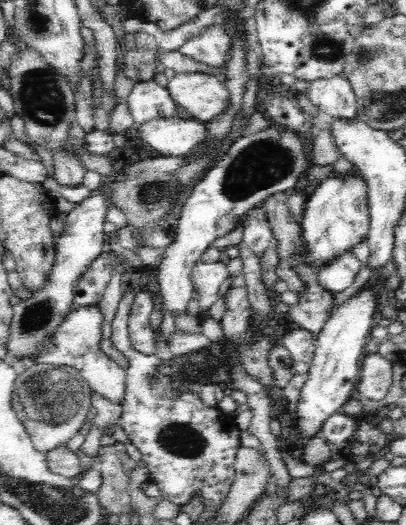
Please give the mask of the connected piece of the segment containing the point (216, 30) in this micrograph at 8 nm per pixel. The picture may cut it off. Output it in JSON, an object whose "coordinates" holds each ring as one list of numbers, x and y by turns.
{"coordinates":[[220,24,209,26,199,39,186,42,179,51,192,59,200,66,208,67,213,74,214,69,218,69,224,64,226,50,228,50,228,38,224,31,220,30]]}

